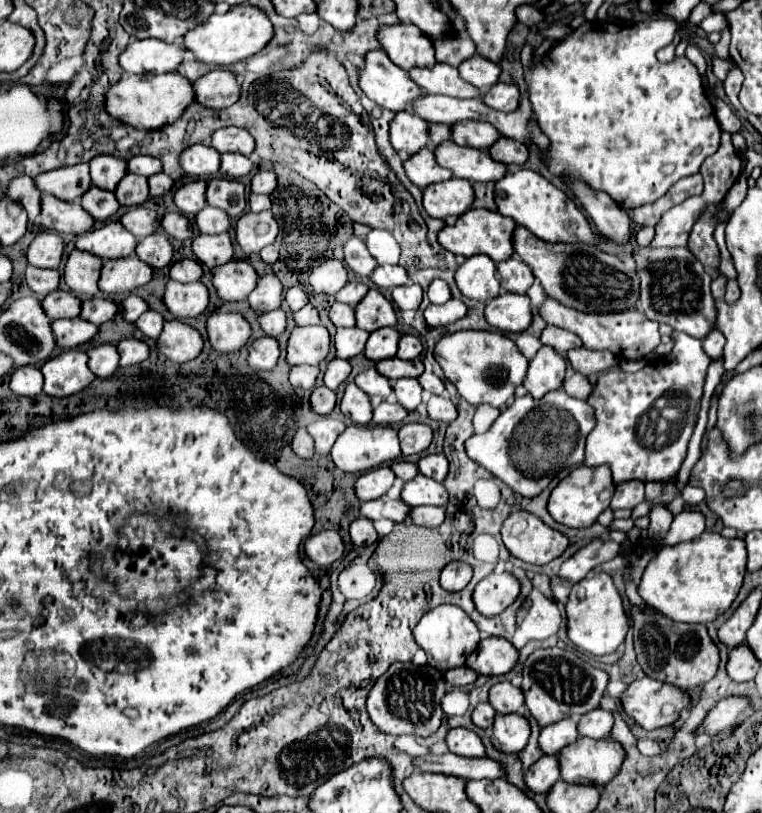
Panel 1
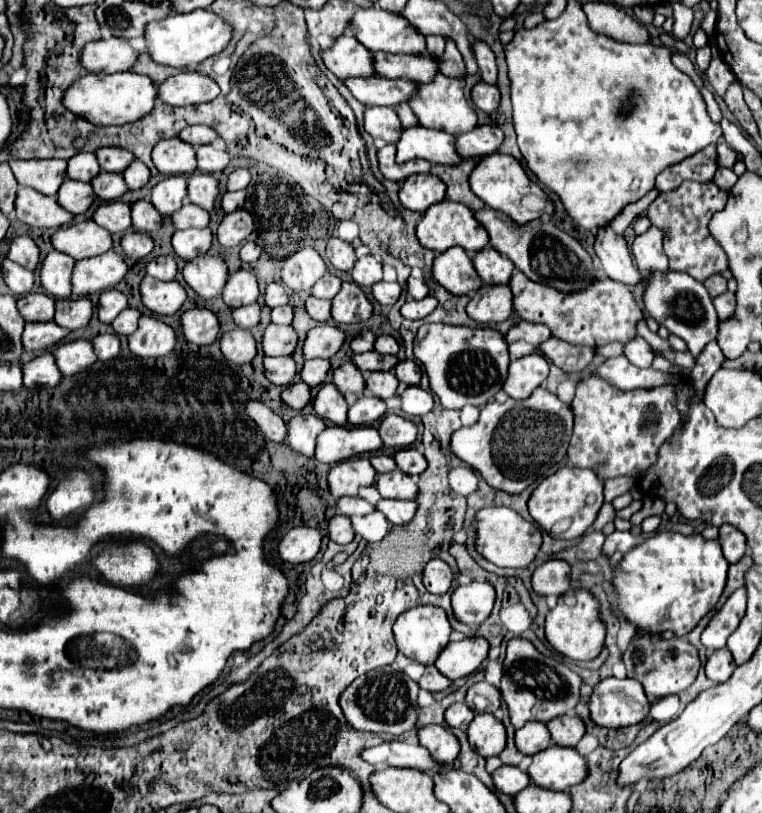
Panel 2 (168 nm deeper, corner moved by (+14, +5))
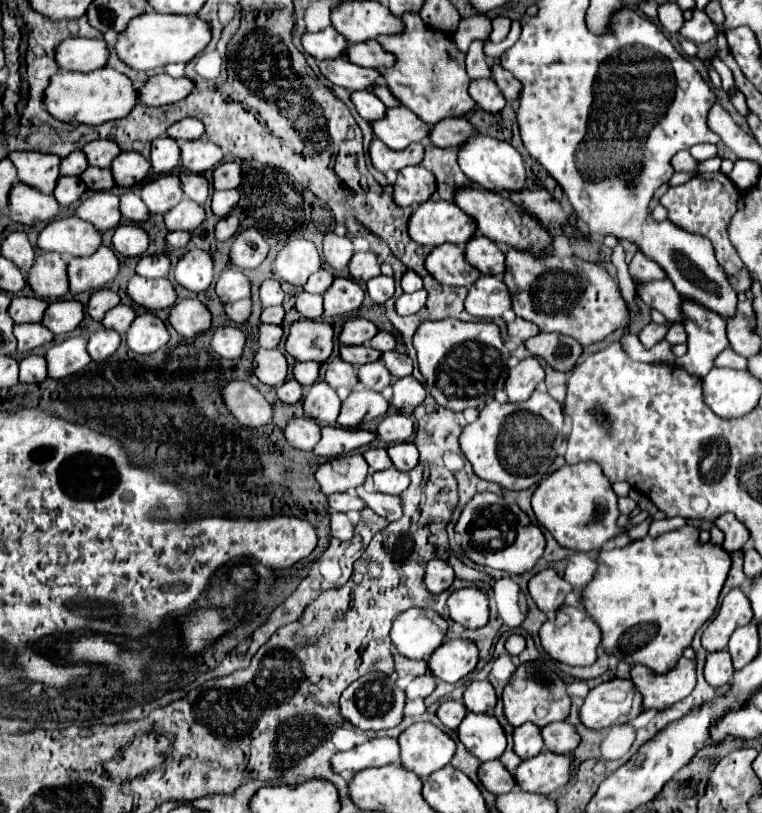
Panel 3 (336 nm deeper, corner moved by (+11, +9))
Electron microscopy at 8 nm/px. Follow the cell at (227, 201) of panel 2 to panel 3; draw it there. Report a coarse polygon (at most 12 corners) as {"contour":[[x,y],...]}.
{"contour":[[222,190],[212,196],[212,212],[228,216],[240,200],[240,190]]}

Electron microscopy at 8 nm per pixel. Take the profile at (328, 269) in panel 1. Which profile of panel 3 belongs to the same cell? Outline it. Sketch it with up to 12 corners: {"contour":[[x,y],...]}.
{"contour":[[290,240],[274,260],[276,274],[304,286],[320,254],[308,240]]}

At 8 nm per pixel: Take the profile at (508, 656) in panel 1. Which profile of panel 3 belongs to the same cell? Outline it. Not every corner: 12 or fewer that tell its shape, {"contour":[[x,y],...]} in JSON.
{"contour":[[446,640],[428,660],[430,672],[458,682],[478,664],[472,640]]}

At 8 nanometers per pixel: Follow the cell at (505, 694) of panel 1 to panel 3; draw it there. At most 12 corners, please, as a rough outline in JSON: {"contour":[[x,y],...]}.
{"contour":[[486,680],[464,692],[470,712],[494,712],[496,692]]}

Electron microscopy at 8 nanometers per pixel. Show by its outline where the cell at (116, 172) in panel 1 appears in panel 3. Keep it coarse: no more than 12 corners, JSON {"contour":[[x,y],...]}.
{"contour":[[82,150],[60,162],[60,174],[80,176],[88,168]]}

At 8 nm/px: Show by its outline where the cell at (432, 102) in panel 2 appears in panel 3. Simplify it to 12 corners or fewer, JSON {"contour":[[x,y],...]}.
{"contour":[[402,16],[378,36],[398,60],[382,70],[392,94],[428,124],[462,118],[464,52],[448,32]]}

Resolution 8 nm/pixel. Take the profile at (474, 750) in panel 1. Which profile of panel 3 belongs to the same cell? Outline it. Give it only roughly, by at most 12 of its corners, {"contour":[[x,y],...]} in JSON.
{"contour":[[430,722],[398,738],[402,766],[420,778],[450,764],[456,742]]}

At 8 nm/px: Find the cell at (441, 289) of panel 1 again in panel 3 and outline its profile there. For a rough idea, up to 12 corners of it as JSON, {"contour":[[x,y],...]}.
{"contour":[[408,270],[402,276],[402,290],[416,292],[424,288],[422,278]]}

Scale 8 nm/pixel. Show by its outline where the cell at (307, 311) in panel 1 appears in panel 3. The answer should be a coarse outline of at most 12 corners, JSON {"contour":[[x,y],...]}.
{"contour":[[282,306],[264,308],[260,320],[282,324]]}

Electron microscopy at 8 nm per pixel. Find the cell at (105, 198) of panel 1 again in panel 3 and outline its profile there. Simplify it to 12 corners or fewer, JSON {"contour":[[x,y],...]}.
{"contour":[[60,176],[54,196],[70,206],[86,192],[80,178]]}

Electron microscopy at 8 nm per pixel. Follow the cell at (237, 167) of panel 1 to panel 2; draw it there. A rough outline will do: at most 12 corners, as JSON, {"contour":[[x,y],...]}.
{"contour":[[213,144],[197,148],[197,170],[221,172],[229,154]]}

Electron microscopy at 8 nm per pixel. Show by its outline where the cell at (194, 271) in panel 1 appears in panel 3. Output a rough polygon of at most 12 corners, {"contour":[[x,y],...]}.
{"contour":[[166,254],[142,256],[136,274],[164,278],[170,270]]}

